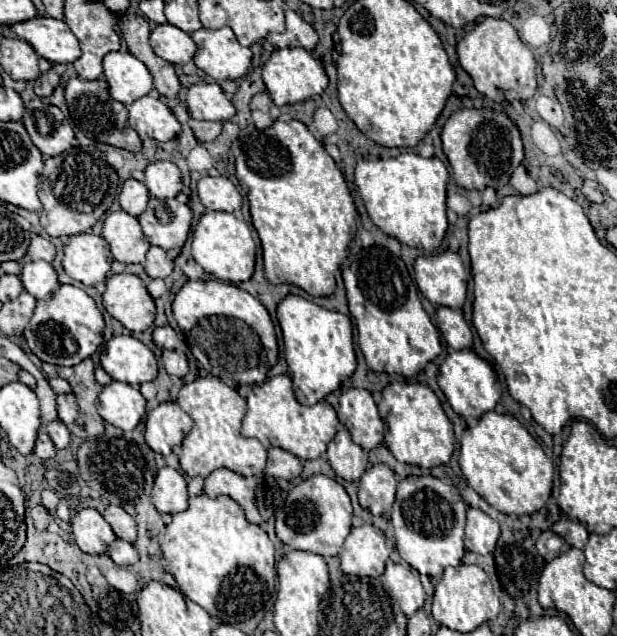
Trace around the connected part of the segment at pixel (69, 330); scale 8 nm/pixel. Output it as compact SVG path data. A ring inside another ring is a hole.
M63 284L49 300L37 302L33 318L29 320L23 336L31 352L39 356L43 362L57 366L77 366L81 360L89 358L101 346L103 328L105 320L95 300L81 288Z

